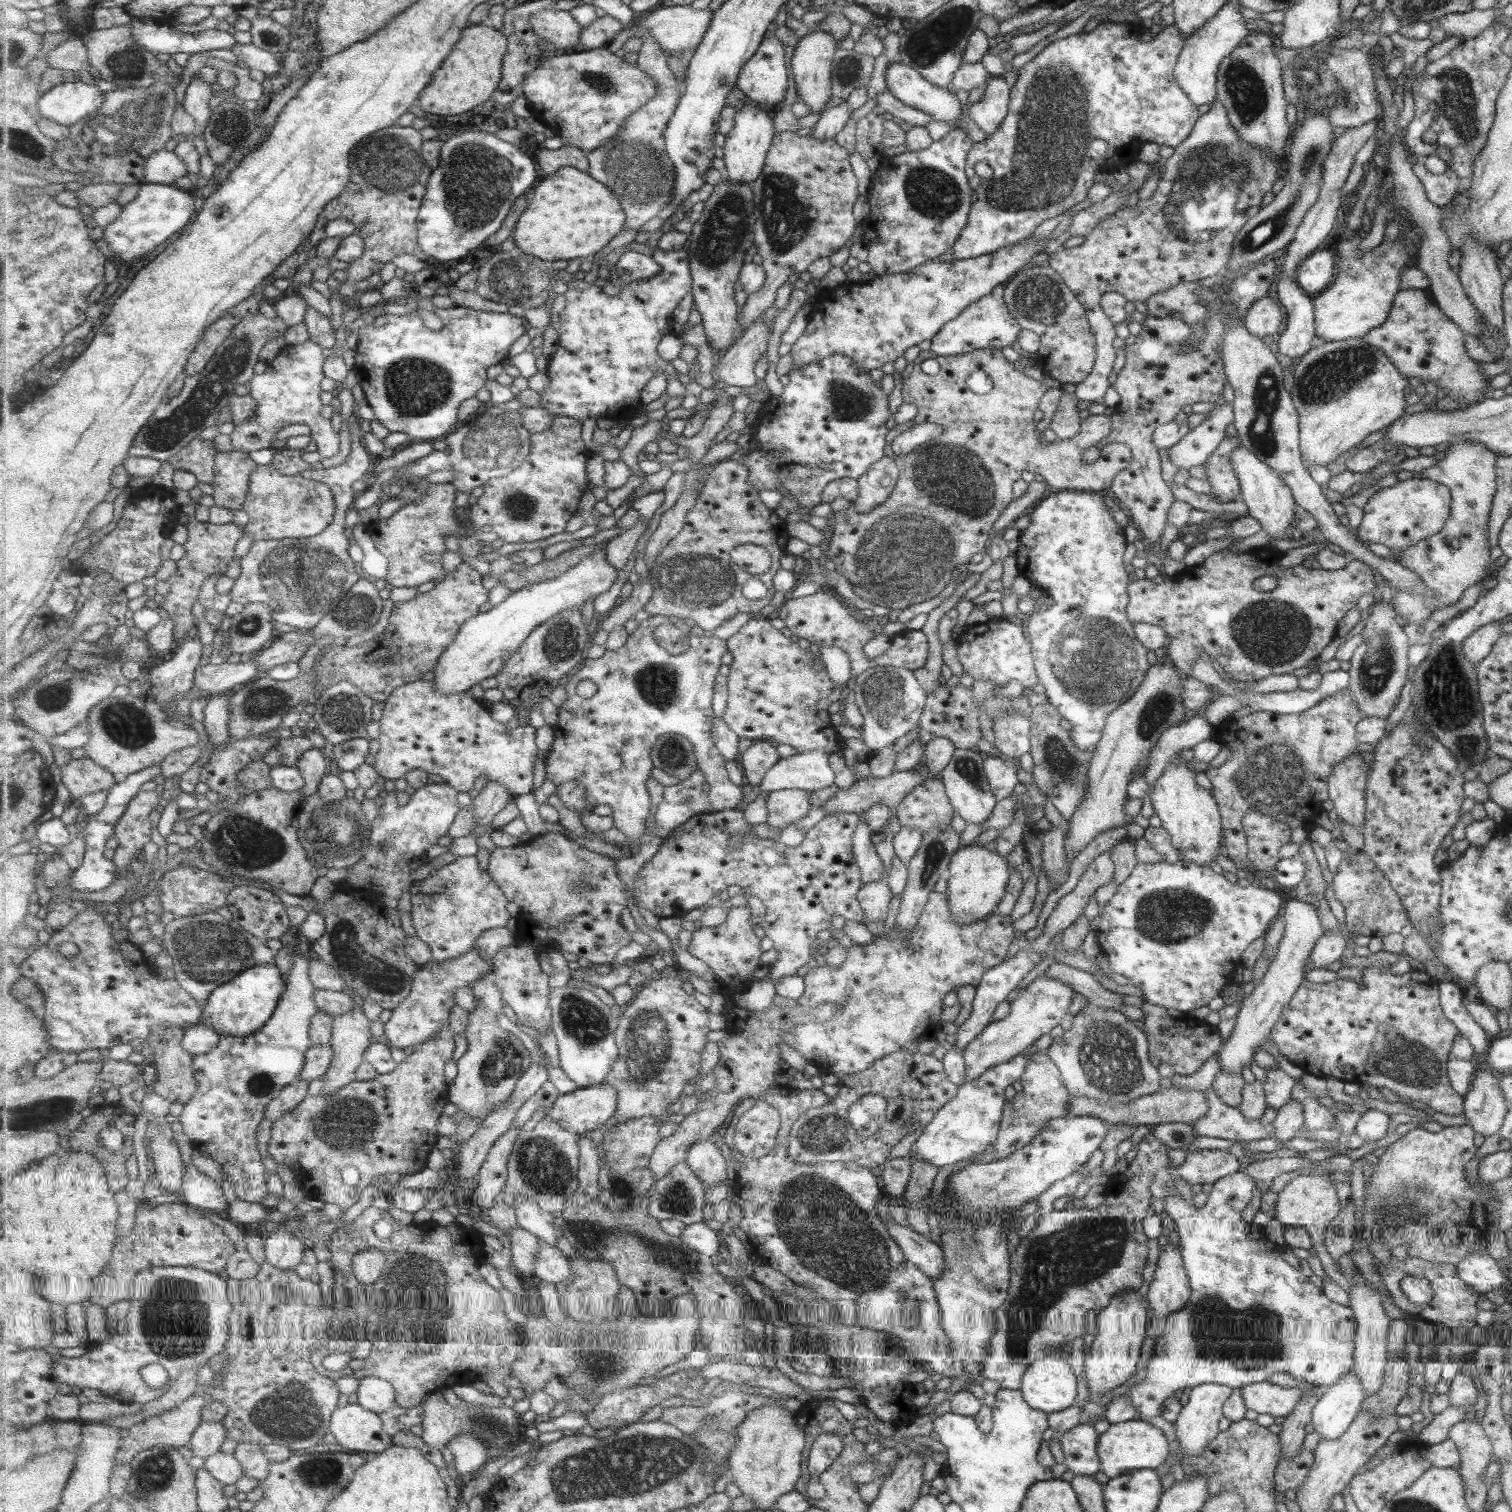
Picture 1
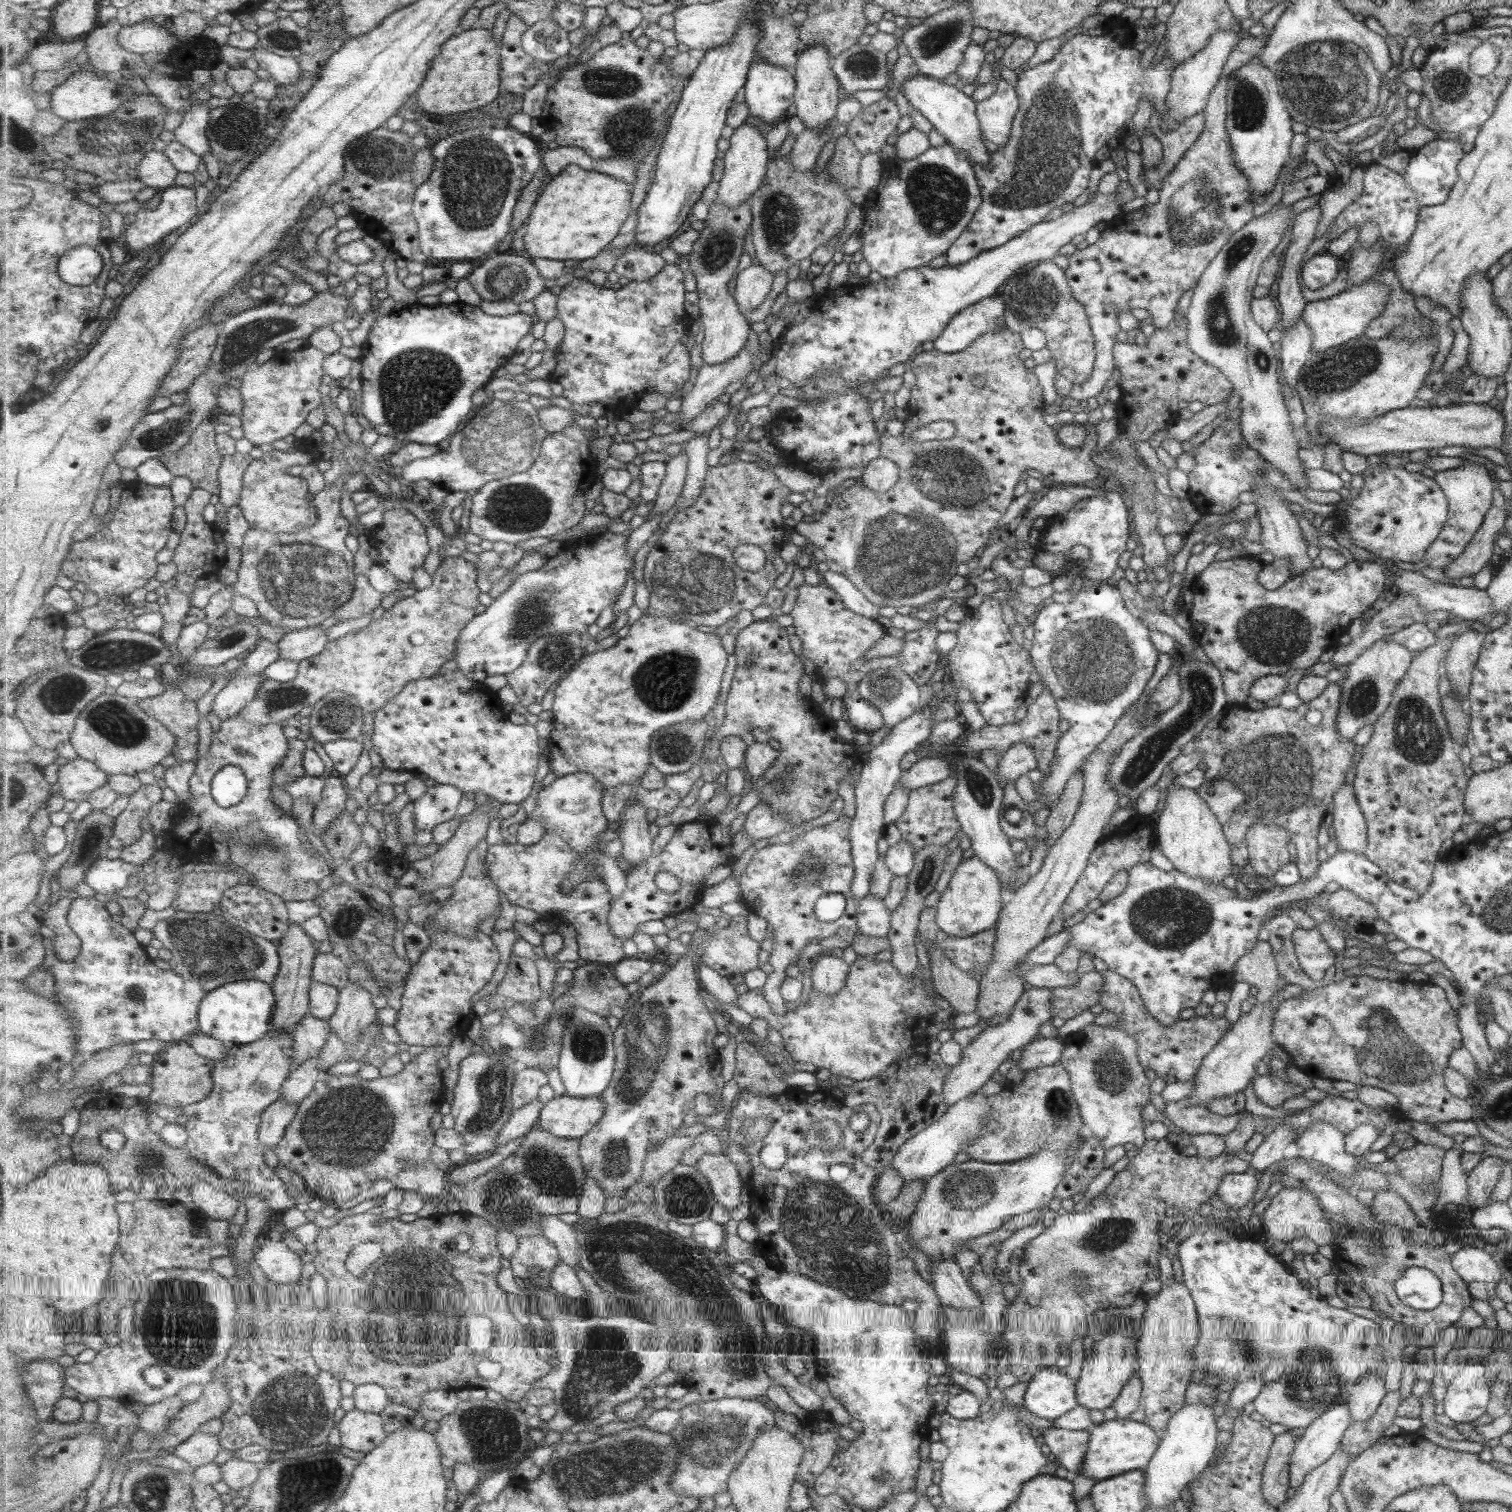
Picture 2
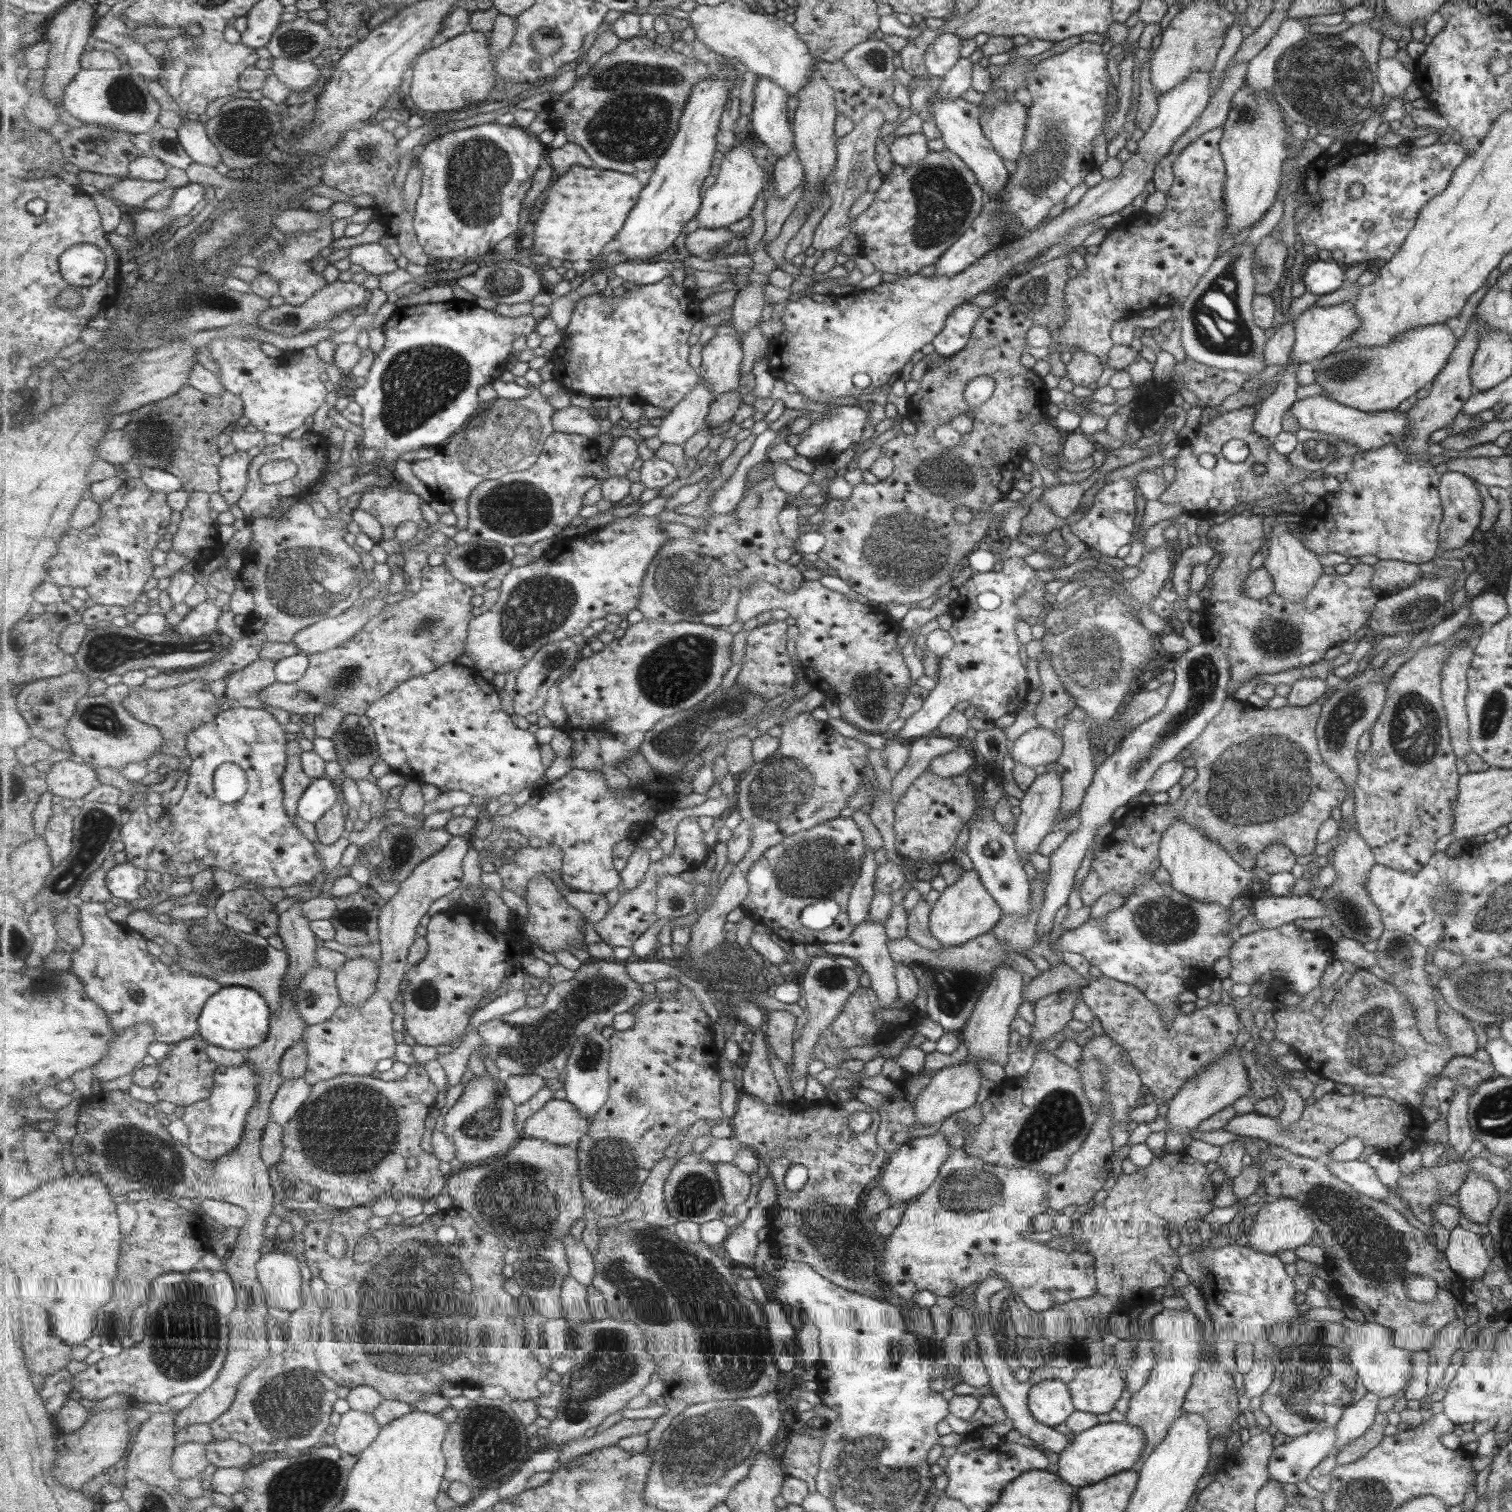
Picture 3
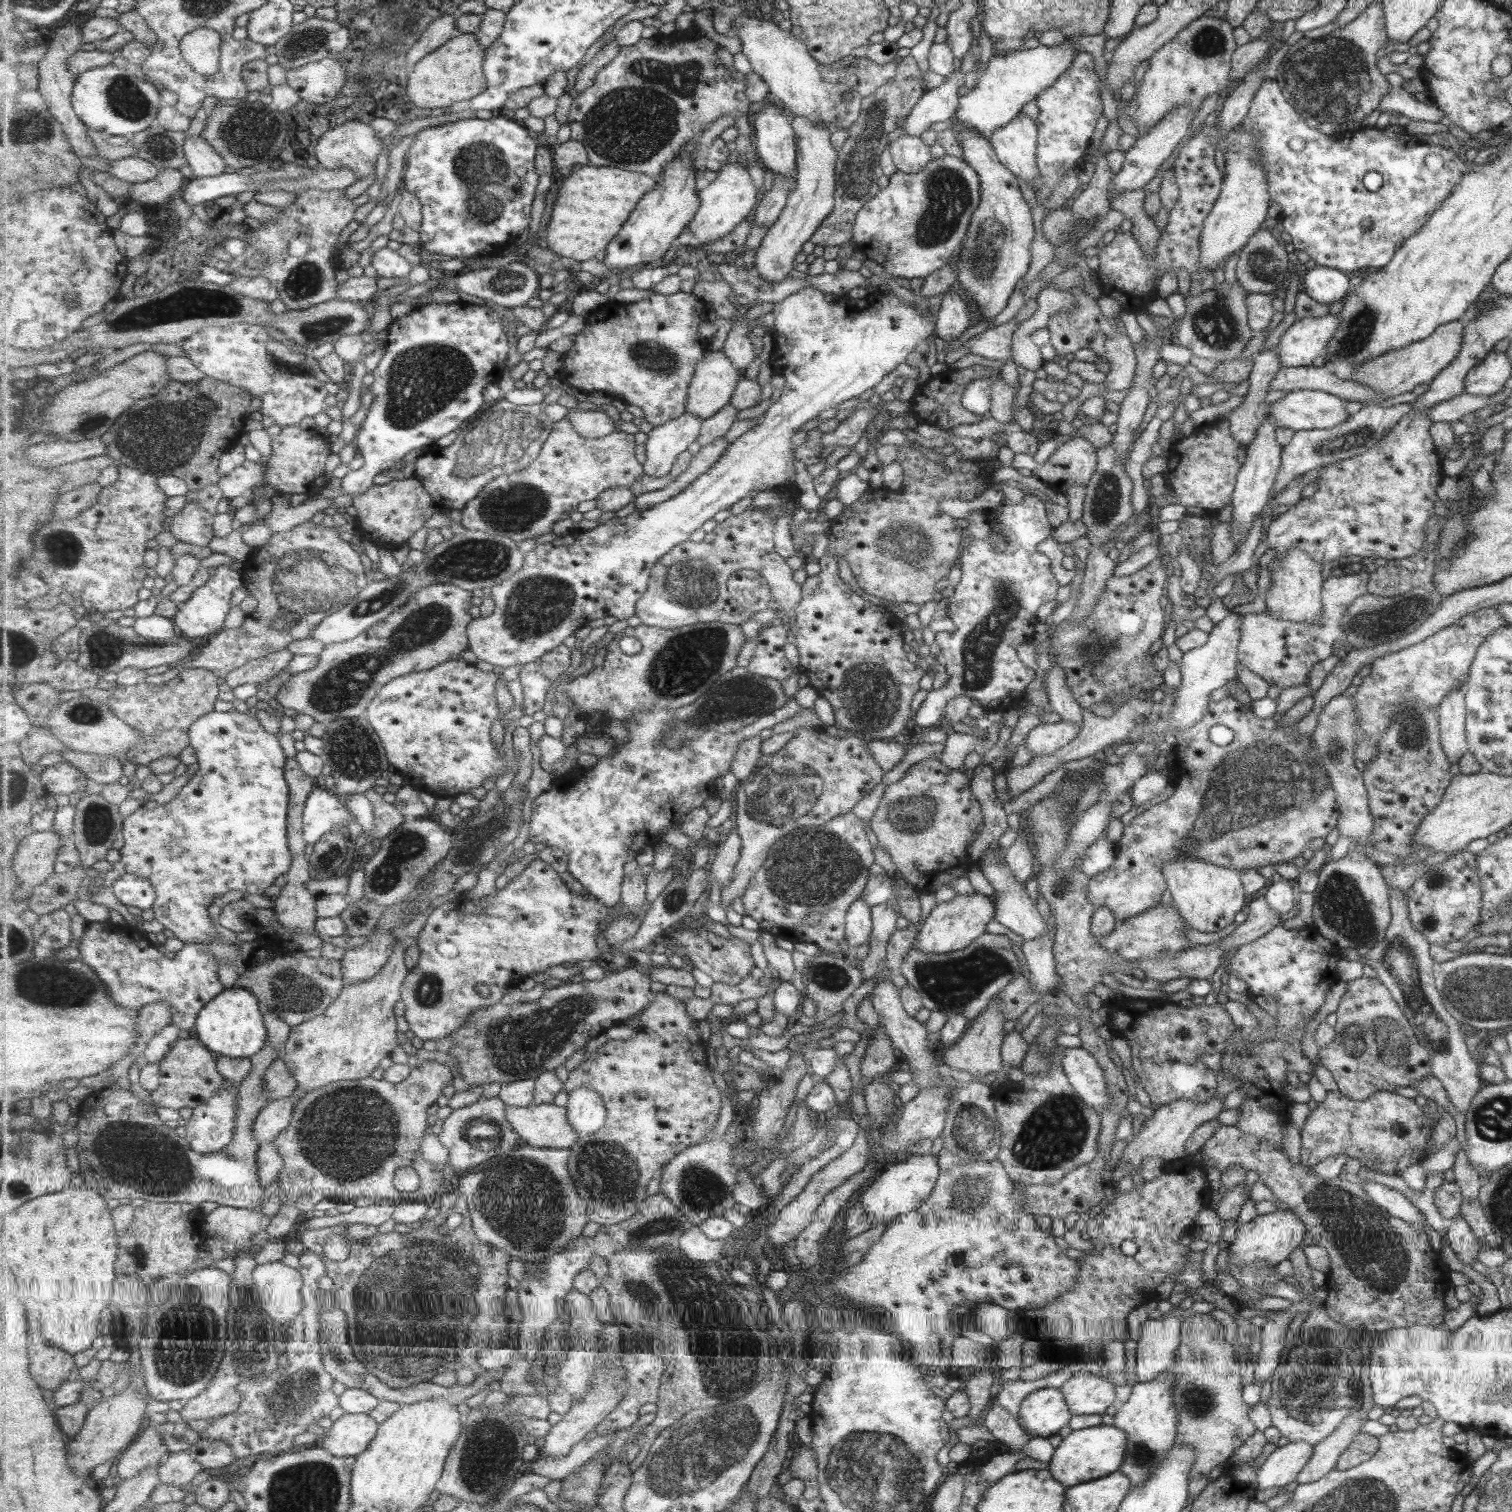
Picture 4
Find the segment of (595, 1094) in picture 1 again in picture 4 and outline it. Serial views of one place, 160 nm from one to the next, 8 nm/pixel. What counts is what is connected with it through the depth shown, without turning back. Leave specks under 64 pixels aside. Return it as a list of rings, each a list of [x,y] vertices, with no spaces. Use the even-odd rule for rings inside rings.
[[[554,1103],[508,1106],[506,1113],[521,1142],[527,1145],[571,1149],[581,1137],[570,1123],[566,1106],[556,1106]]]

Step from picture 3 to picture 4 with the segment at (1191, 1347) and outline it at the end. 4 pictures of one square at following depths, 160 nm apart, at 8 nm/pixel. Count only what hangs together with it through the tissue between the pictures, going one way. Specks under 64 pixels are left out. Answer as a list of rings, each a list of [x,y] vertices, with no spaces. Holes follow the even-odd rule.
[[[1162,1373],[1149,1382],[1131,1385],[1127,1401],[1119,1404],[1113,1415],[1113,1426],[1128,1436],[1127,1451],[1119,1470],[1128,1477],[1132,1487],[1143,1484],[1152,1475],[1176,1438],[1177,1413],[1171,1392],[1173,1383],[1171,1374]]]

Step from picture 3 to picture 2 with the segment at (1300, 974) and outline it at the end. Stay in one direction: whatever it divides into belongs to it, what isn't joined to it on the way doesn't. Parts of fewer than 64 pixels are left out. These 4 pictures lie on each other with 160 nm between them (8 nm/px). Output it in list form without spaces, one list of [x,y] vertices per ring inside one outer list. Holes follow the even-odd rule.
[[[1316,927],[1309,930],[1296,928],[1291,938],[1298,965],[1311,980],[1319,984],[1325,970],[1334,963],[1335,953],[1325,944]]]

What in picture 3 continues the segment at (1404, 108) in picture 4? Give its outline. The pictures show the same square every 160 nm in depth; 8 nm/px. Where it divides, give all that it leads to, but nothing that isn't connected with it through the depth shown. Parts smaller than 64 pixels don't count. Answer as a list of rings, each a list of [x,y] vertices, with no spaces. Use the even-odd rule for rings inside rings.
[[[1393,57],[1378,58],[1378,61],[1379,86],[1390,98],[1399,98],[1405,88],[1414,82],[1414,72],[1405,70]]]

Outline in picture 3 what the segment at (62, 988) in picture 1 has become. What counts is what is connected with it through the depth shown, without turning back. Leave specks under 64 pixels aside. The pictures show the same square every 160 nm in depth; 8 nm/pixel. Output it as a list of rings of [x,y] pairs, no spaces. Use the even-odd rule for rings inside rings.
[[[104,902],[80,906],[84,943],[71,953],[71,969],[83,980],[88,995],[108,1013],[112,1032],[117,1036],[136,1024],[150,1022],[155,1039],[171,1047],[198,1037],[204,1006],[223,984],[212,977],[189,972],[178,959],[170,965],[163,964],[147,950],[146,937],[126,924],[113,922],[105,908]]]

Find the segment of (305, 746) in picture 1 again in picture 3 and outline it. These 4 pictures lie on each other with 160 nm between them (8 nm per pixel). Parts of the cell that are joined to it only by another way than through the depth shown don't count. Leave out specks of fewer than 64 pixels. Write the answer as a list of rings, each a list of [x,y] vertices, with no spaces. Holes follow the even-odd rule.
[[[297,740],[288,742],[288,768],[282,776],[282,781],[285,786],[284,805],[287,814],[295,822],[295,818],[299,816],[298,805],[301,796],[304,796],[308,791],[309,786],[315,782],[312,777],[309,777],[304,772],[304,765],[301,762],[303,748]]]

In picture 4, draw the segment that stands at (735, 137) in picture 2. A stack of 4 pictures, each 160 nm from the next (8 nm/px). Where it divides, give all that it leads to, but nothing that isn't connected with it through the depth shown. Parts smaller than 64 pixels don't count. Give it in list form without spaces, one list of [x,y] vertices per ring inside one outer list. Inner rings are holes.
[[[727,163],[718,173],[716,179],[710,184],[702,184],[698,191],[701,197],[700,211],[694,216],[689,226],[693,234],[693,243],[712,243],[725,238],[733,232],[738,224],[752,217],[755,211],[755,202],[759,202],[759,189],[755,186],[749,168],[741,163]]]

